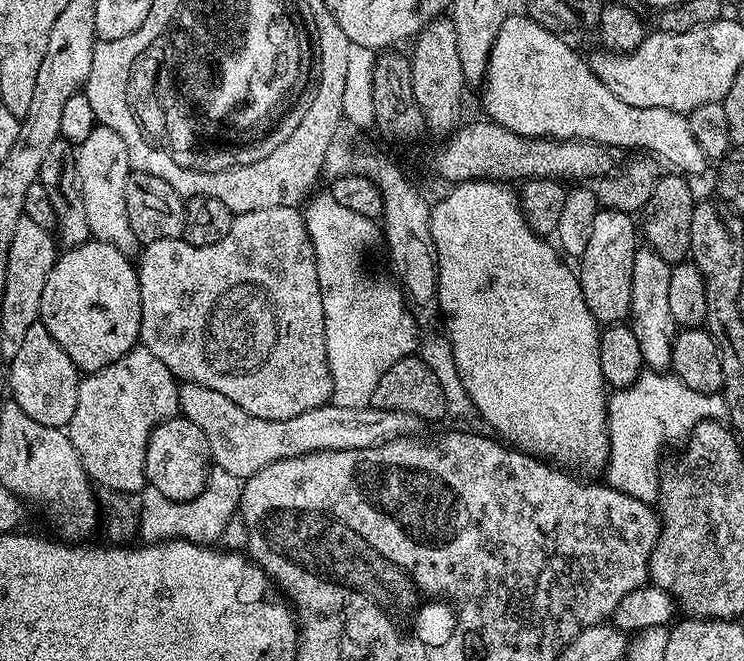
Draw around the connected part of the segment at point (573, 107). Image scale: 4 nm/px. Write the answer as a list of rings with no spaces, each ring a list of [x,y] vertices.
[[[513,14],[508,17],[506,22],[502,22],[502,30],[498,30],[498,38],[494,42],[494,46],[490,50],[490,58],[488,59],[488,74],[482,85],[484,91],[484,108],[489,112],[491,119],[502,127],[508,128],[511,132],[516,132],[519,136],[531,136],[533,138],[555,138],[558,140],[592,140],[596,144],[603,144],[609,149],[622,148],[622,150],[632,150],[632,128],[634,122],[648,122],[650,118],[660,118],[662,108],[635,108],[626,102],[622,102],[622,98],[618,98],[614,94],[610,94],[610,90],[606,90],[606,86],[596,77],[595,71],[575,52],[574,49],[568,48],[567,39],[561,38],[559,35],[551,33],[550,30],[544,29],[527,14]]]

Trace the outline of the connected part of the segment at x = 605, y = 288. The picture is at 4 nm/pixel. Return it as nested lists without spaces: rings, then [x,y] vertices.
[[[605,208],[597,211],[586,250],[578,257],[580,289],[597,325],[627,321],[630,316],[630,282],[634,279],[634,254],[638,247],[638,224],[627,212]]]

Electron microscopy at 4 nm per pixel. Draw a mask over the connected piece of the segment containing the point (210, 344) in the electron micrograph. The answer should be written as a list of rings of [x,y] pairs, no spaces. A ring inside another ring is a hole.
[[[274,206],[270,209],[250,210],[248,213],[237,215],[230,226],[230,234],[226,234],[222,242],[214,242],[214,246],[194,246],[185,242],[183,238],[155,240],[144,244],[139,256],[138,271],[142,294],[139,343],[148,348],[150,354],[162,358],[162,362],[166,362],[173,376],[190,384],[201,384],[210,390],[218,390],[218,394],[226,394],[226,398],[230,398],[234,406],[242,406],[242,410],[254,414],[254,418],[285,420],[294,418],[298,414],[306,414],[306,410],[320,408],[331,401],[332,379],[326,358],[326,334],[316,255],[304,225],[303,211],[299,207]]]

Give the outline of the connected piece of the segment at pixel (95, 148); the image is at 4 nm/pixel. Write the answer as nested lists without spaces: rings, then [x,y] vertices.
[[[97,126],[90,130],[86,142],[75,149],[75,154],[82,206],[86,206],[86,222],[90,222],[92,236],[123,252],[135,253],[138,241],[126,214],[126,178],[130,171],[126,142],[114,130]]]

